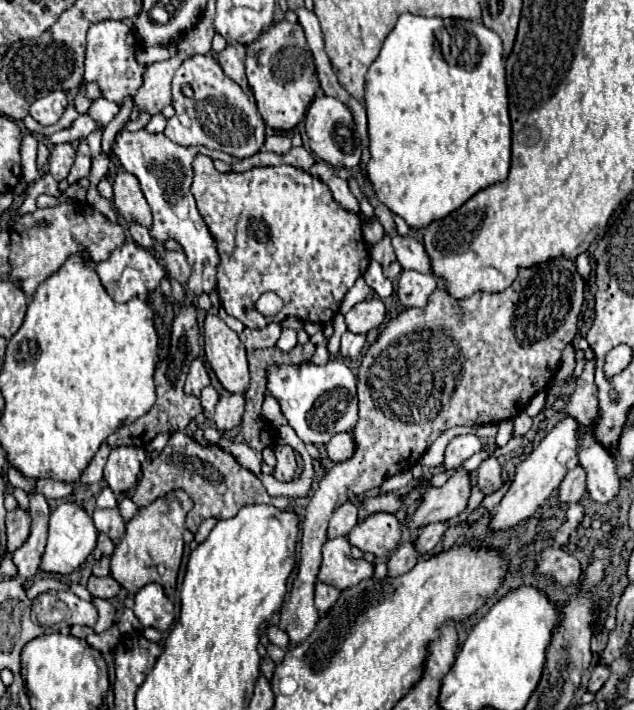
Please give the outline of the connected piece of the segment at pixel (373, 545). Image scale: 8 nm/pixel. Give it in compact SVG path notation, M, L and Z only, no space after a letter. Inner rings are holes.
M372 514L372 518L366 518L348 534L352 546L360 548L362 552L370 552L378 558L396 552L400 538L400 522L394 514Z

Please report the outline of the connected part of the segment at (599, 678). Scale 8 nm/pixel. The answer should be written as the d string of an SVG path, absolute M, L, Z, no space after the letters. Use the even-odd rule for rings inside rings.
M598 662L594 668L592 668L592 672L590 672L592 676L590 676L590 682L588 682L588 690L590 692L598 692L600 688L602 688L602 684L608 680L608 676L610 676L610 666L608 664L604 664L604 662Z

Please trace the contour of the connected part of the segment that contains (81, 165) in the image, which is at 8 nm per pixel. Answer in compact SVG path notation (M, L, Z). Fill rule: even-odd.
M84 140L80 142L80 146L78 146L78 154L76 154L76 160L74 160L74 164L72 164L72 170L70 170L70 174L68 174L68 184L74 184L76 180L80 180L80 178L84 178L84 176L88 176L90 174L90 148L88 148L88 144L84 144Z

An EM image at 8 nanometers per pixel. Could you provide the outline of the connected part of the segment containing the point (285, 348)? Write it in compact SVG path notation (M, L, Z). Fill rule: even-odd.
M284 328L276 346L282 350L282 352L290 352L294 346L296 346L296 332L290 330L290 328Z

